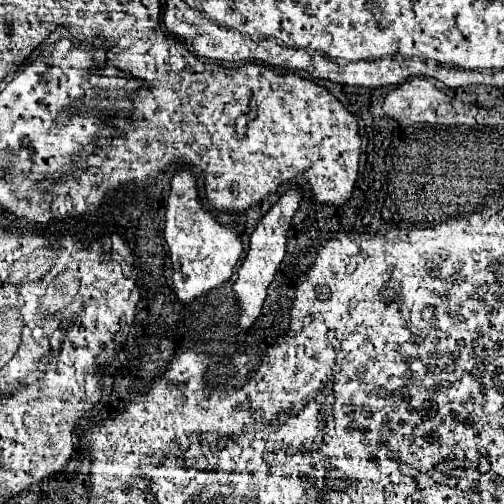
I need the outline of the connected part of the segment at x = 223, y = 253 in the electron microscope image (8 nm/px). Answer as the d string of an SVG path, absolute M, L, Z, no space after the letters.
M189 167L175 171L171 179L171 193L167 199L165 215L165 241L171 251L173 263L173 287L179 301L189 303L195 297L209 293L213 287L229 281L233 267L243 255L243 243L239 233L231 227L221 225L199 199L195 175Z

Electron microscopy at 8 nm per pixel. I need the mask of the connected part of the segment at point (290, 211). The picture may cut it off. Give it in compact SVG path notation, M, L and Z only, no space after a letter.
M293 187L289 191L285 191L281 195L281 199L269 209L269 213L257 223L255 231L251 233L251 243L249 243L249 251L247 251L247 257L245 261L241 263L239 267L239 275L237 275L237 281L233 285L233 291L237 295L237 301L239 301L239 309L241 309L241 319L239 319L239 325L241 325L241 331L245 333L253 321L261 315L261 307L263 307L263 301L267 297L267 287L271 285L273 277L275 277L275 271L285 255L285 243L287 243L287 231L291 227L291 219L295 215L295 211L299 209L299 203L301 203L301 189L299 187Z

